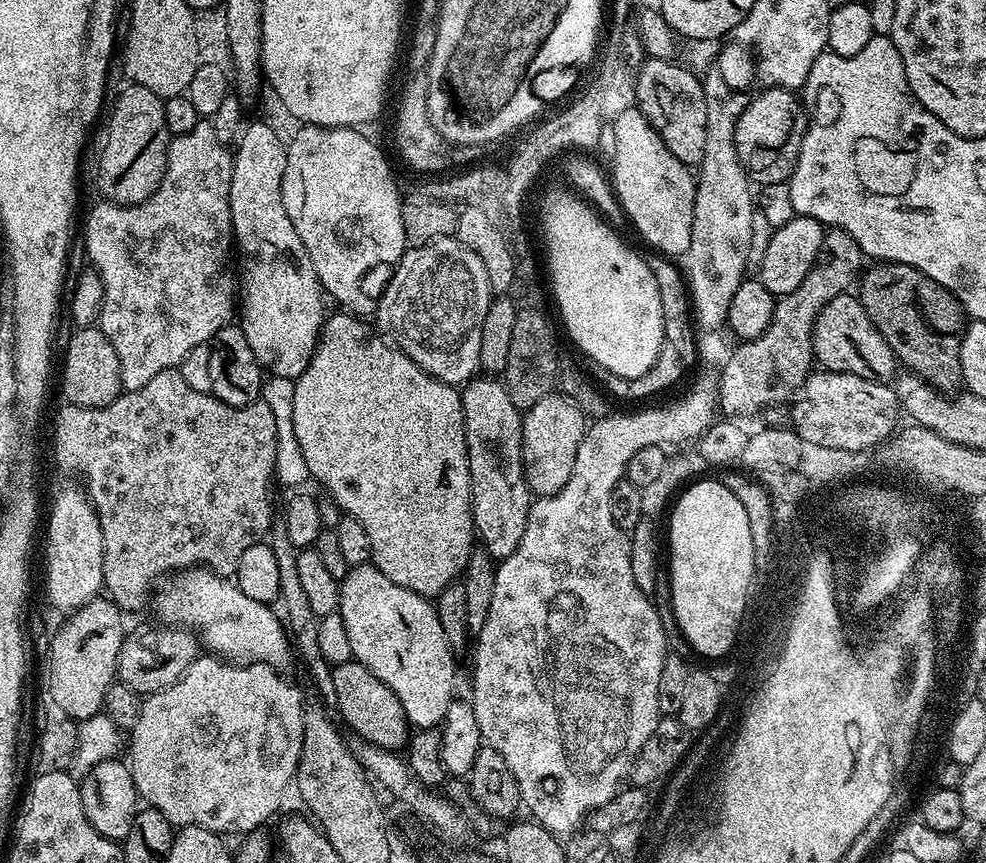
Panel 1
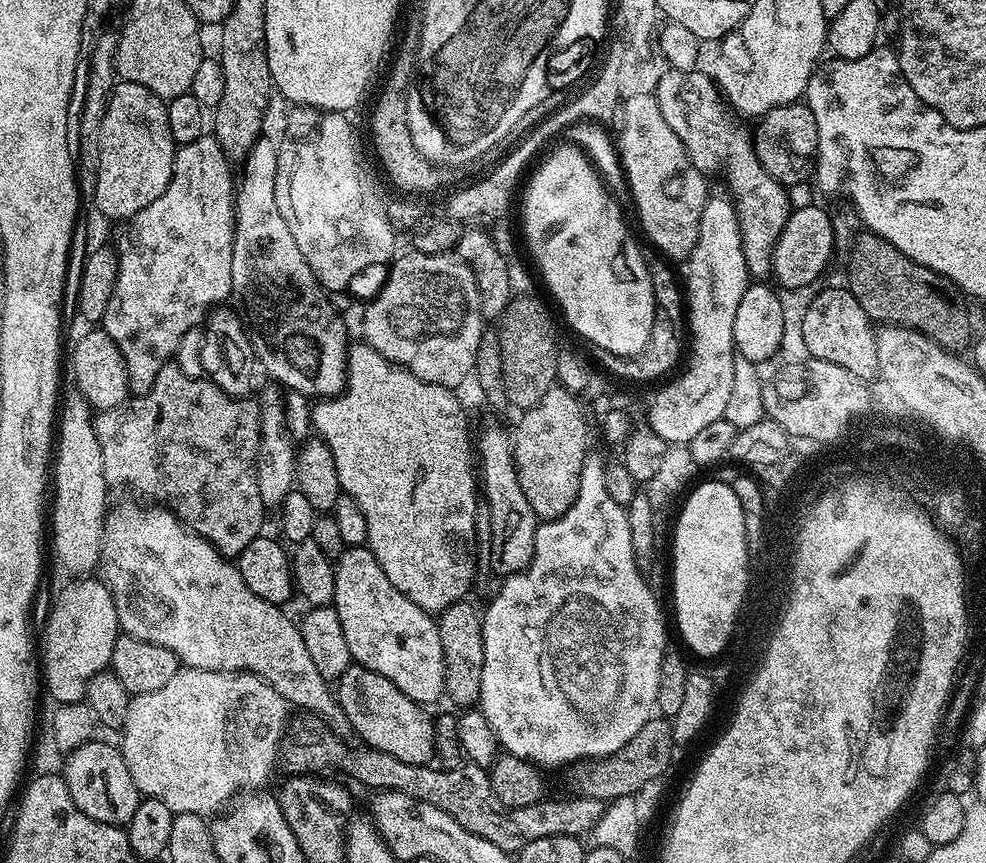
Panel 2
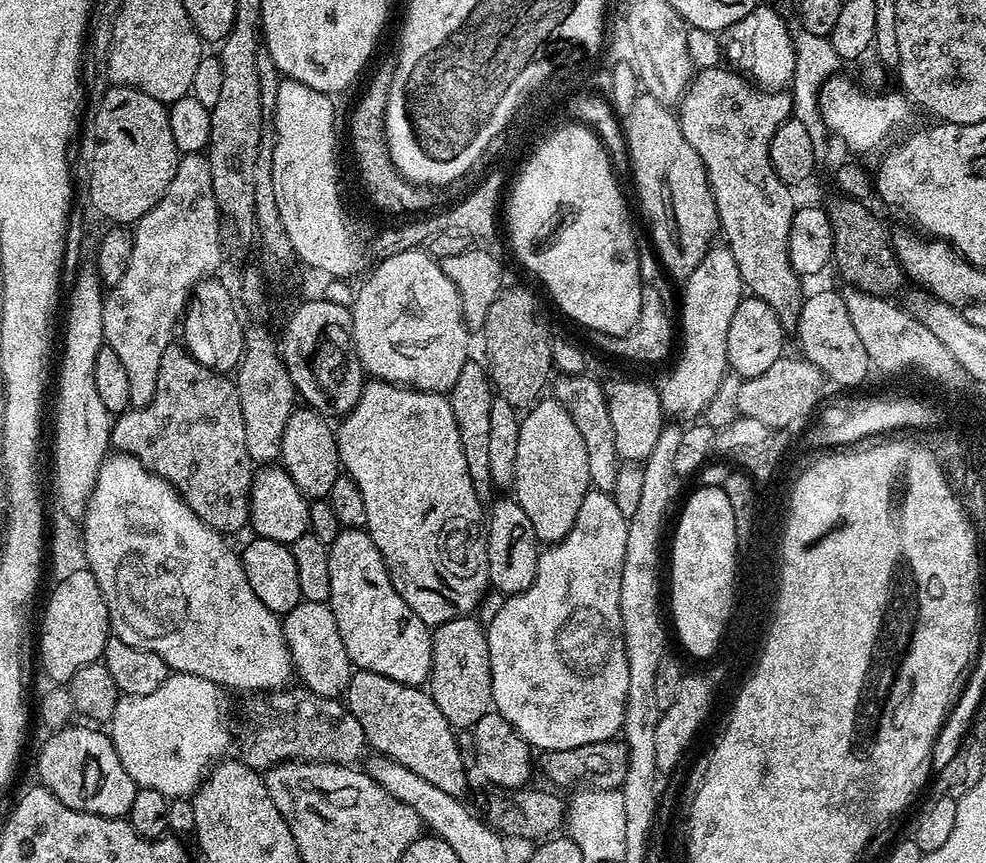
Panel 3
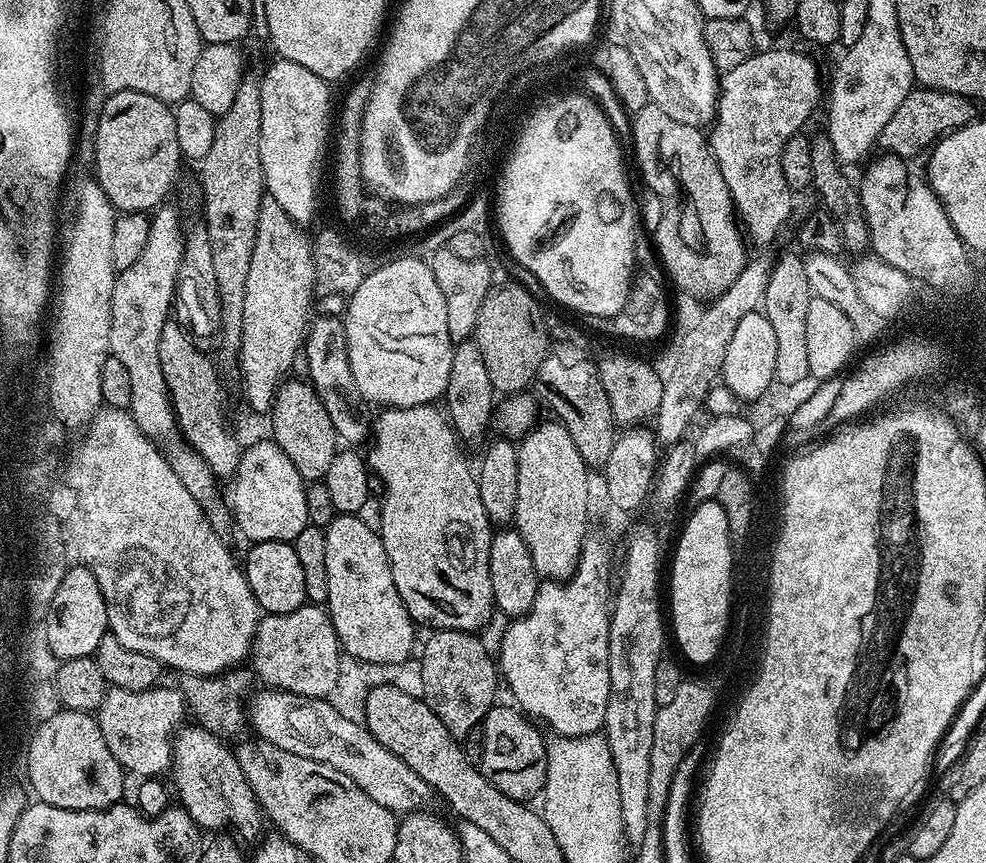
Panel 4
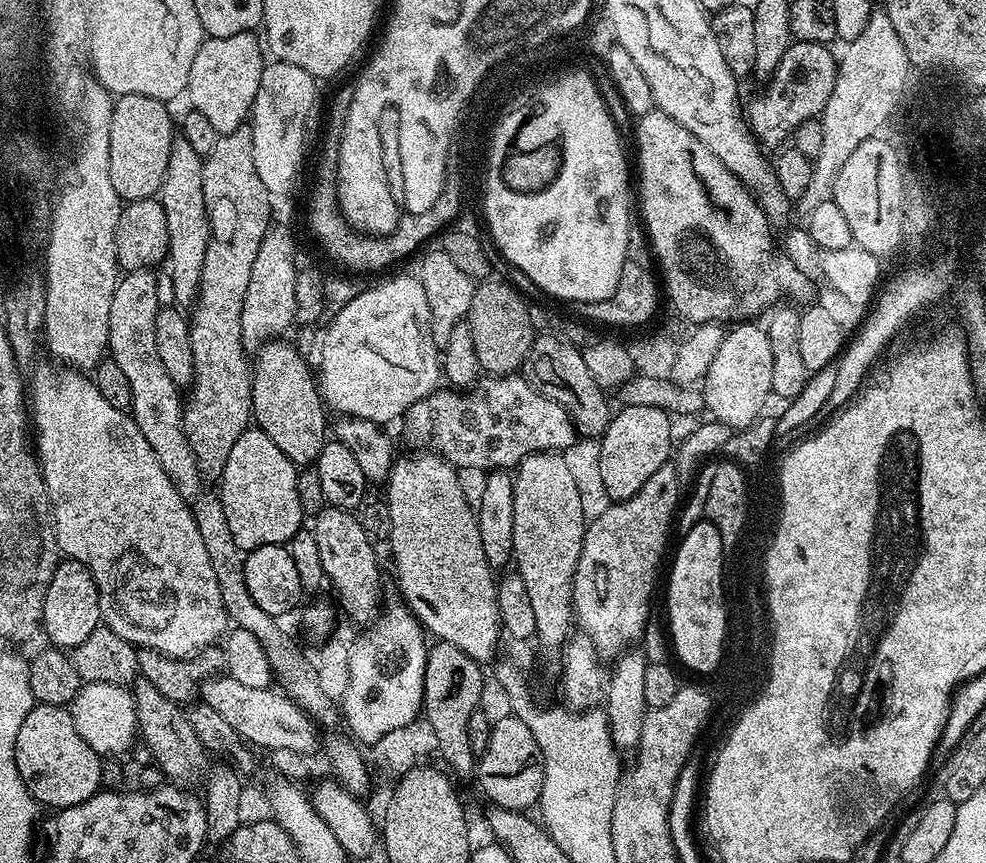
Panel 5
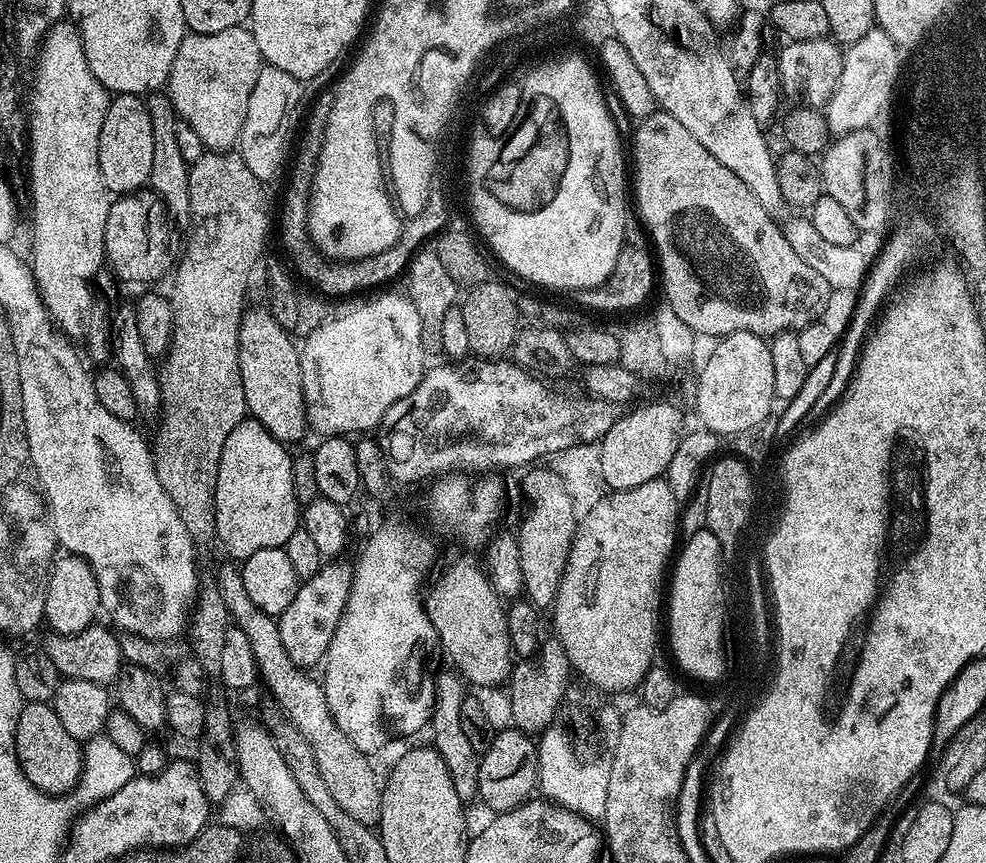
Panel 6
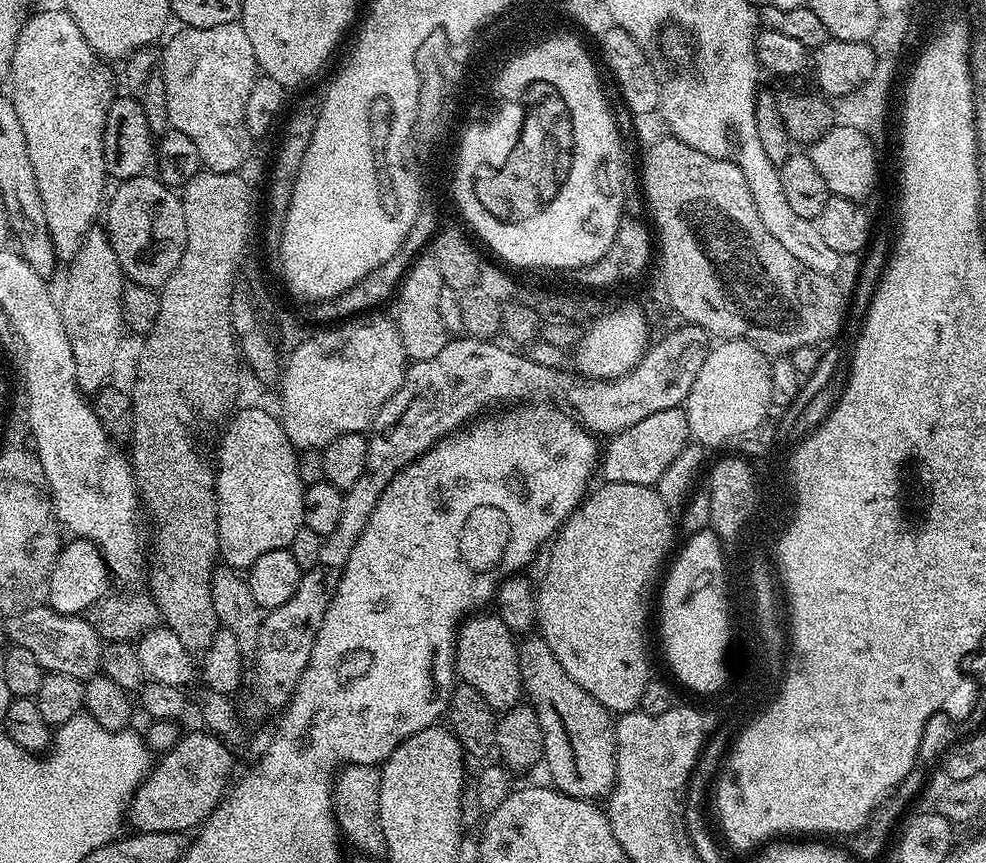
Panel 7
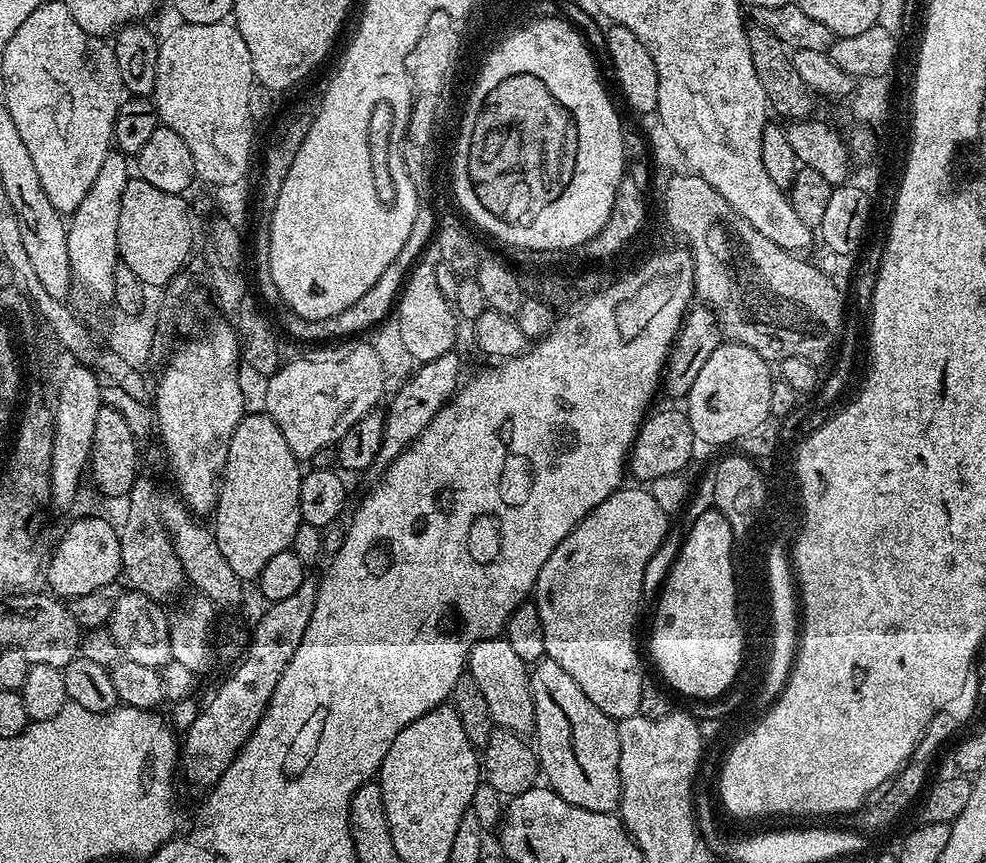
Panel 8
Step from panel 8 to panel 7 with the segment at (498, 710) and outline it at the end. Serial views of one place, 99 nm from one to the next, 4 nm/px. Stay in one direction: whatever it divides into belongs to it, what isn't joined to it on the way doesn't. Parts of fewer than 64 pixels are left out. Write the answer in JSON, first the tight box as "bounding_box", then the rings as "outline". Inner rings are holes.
{"bounding_box":[454,614,522,710],"outline":[[[472,614],[456,630],[454,672],[463,683],[474,686],[493,710],[507,710],[522,700],[518,670],[518,640],[499,615]]]}

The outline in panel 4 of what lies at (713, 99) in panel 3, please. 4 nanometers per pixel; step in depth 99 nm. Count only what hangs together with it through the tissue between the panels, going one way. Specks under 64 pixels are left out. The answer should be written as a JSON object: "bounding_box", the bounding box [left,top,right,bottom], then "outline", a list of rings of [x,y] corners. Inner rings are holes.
{"bounding_box":[707,48,821,384],"outline":[[[776,48],[773,52],[760,52],[746,57],[729,72],[719,77],[720,93],[716,114],[707,133],[708,147],[722,170],[722,178],[730,190],[732,205],[736,207],[738,223],[747,239],[772,240],[780,232],[784,220],[792,216],[794,189],[782,178],[782,150],[790,138],[794,138],[812,116],[816,106],[821,105],[820,68],[804,52],[792,48]],[[788,252],[785,256],[776,256],[772,273],[766,282],[766,294],[762,311],[774,330],[776,359],[774,361],[775,383],[800,384],[809,379],[810,361],[806,347],[806,309],[812,301],[812,291],[806,282],[804,261],[798,255]]]}

